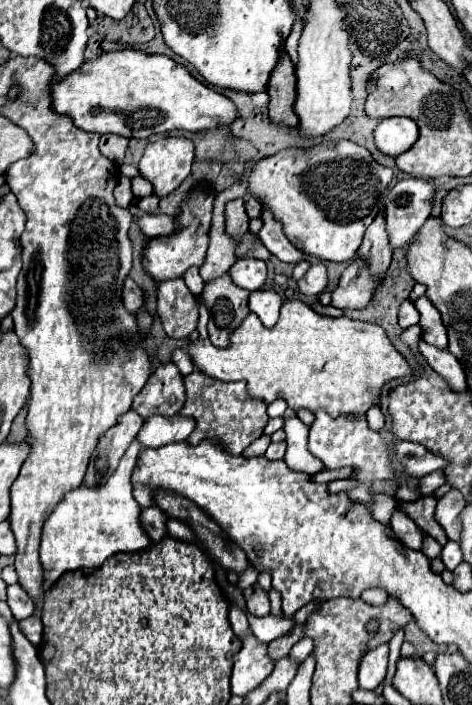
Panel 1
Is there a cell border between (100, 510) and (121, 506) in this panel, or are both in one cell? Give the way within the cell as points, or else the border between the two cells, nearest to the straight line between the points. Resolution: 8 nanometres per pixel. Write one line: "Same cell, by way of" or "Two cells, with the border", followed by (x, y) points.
Same cell, by way of (110, 518)

